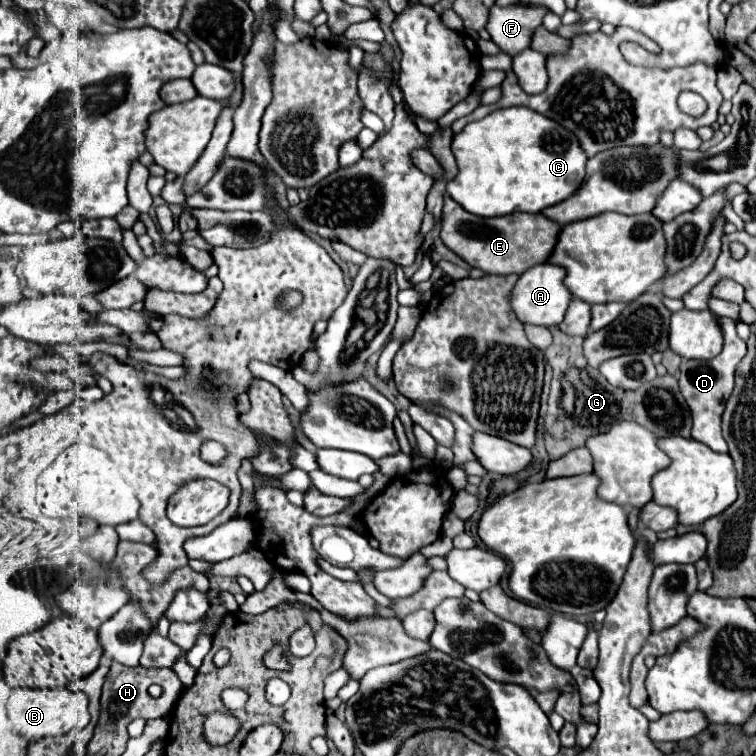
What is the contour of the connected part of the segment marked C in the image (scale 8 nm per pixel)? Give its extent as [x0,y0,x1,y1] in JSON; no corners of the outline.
[448,106,586,216]

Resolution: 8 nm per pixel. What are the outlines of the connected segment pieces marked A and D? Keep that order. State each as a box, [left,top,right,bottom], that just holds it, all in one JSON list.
[[512,262,572,326],[678,318,746,452]]

